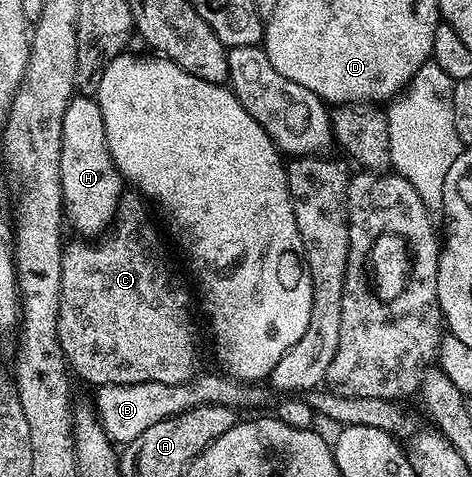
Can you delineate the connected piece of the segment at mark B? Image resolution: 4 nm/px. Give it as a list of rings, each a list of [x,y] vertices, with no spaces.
[[[202,372],[182,384],[147,381],[144,384],[99,386],[93,393],[95,396],[92,408],[96,411],[96,417],[102,423],[108,438],[117,445],[125,446],[130,440],[136,440],[146,432],[151,425],[192,408],[214,403],[222,407],[242,410],[242,408],[258,406],[263,402],[263,394],[256,390],[258,388],[253,383],[238,381],[220,372],[215,373]]]

